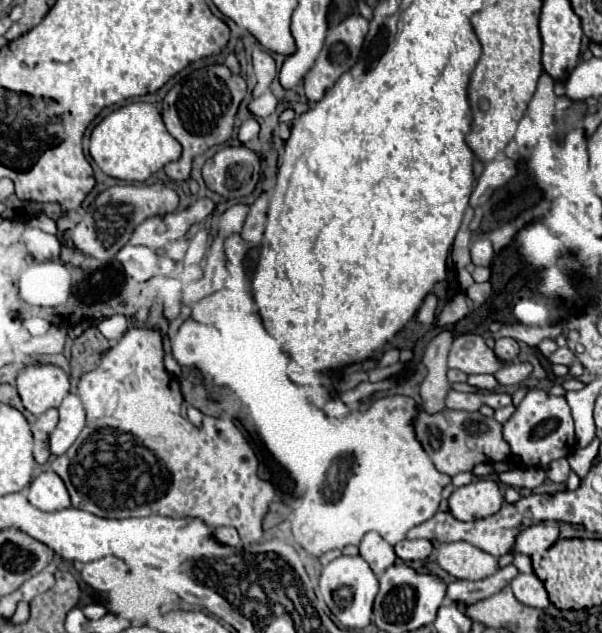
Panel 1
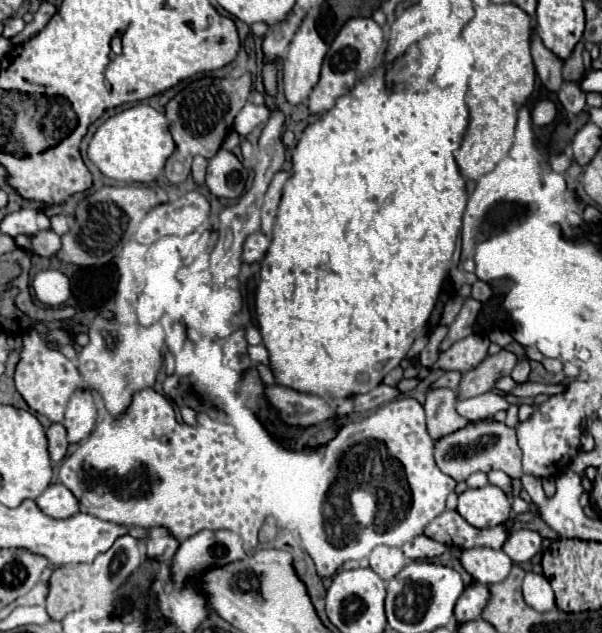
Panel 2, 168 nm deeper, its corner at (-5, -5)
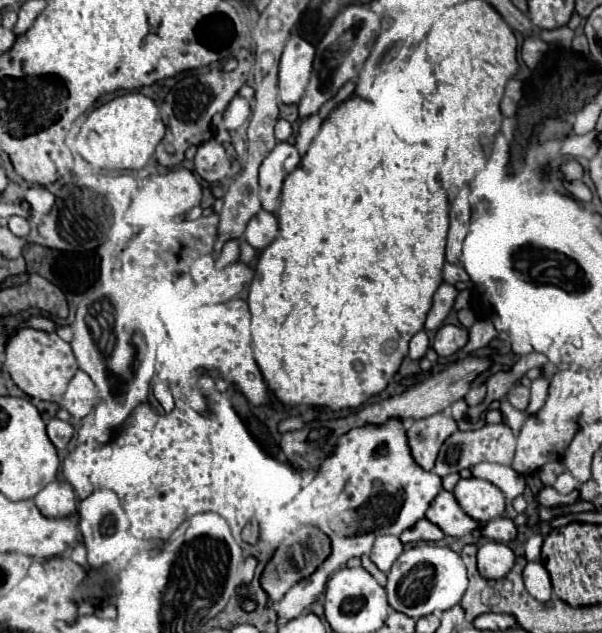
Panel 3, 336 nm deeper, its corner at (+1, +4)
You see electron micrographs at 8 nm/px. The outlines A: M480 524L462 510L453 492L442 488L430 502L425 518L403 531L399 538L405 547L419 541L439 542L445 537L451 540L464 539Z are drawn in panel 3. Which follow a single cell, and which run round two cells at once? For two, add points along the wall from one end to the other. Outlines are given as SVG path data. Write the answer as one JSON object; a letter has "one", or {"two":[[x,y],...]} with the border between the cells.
{"A":{"two":[[425,518],[433,522],[446,536]]}}

